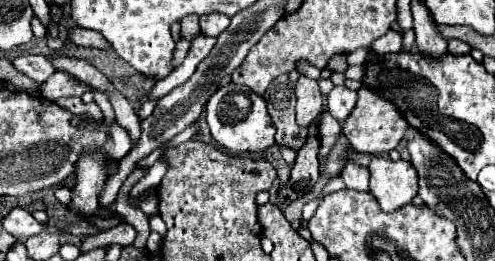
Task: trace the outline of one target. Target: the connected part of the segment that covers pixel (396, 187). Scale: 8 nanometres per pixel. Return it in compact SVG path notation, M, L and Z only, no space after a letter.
M373 157L367 169L371 173L369 191L383 211L395 211L395 207L403 207L417 195L417 171L409 161Z

